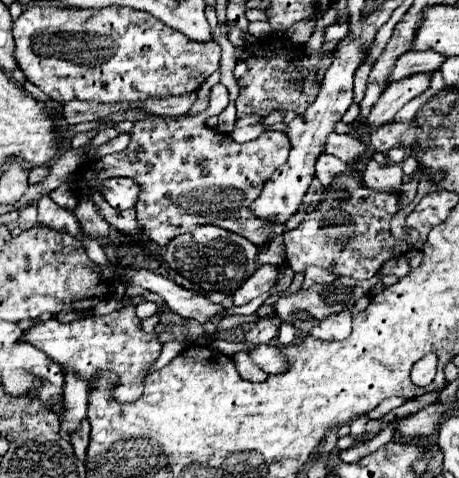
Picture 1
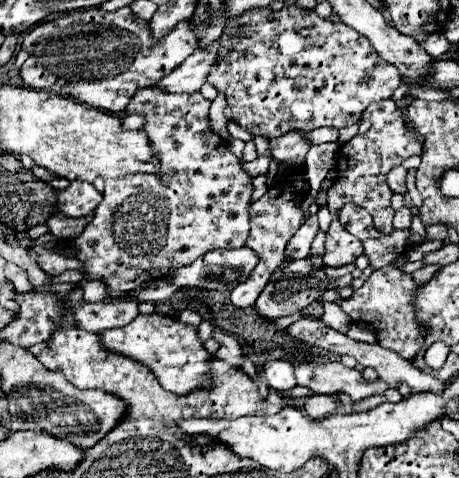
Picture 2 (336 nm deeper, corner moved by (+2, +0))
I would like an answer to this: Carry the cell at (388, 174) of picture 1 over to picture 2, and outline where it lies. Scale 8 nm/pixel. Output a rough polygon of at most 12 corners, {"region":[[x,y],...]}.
{"region":[[402,206],[394,216],[394,228],[410,228],[410,208]]}

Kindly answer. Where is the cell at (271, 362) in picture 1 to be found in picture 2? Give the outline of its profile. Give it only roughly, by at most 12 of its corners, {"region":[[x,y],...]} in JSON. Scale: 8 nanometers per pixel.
{"region":[[294,360],[300,386],[354,400],[384,394],[356,368],[332,360]]}

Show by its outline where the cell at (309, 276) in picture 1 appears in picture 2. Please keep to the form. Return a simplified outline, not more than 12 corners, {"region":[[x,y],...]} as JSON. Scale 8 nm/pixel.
{"region":[[374,270],[338,306],[374,324],[382,346],[410,360],[424,336],[412,320],[418,284]]}

